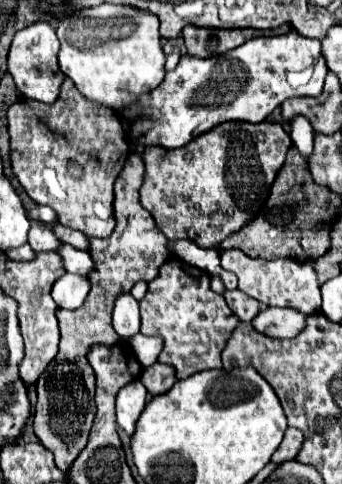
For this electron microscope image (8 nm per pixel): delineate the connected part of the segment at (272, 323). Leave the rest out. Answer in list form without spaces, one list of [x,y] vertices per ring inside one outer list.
[[[265,308],[251,324],[259,334],[269,338],[295,338],[305,326],[305,314],[291,308]]]

